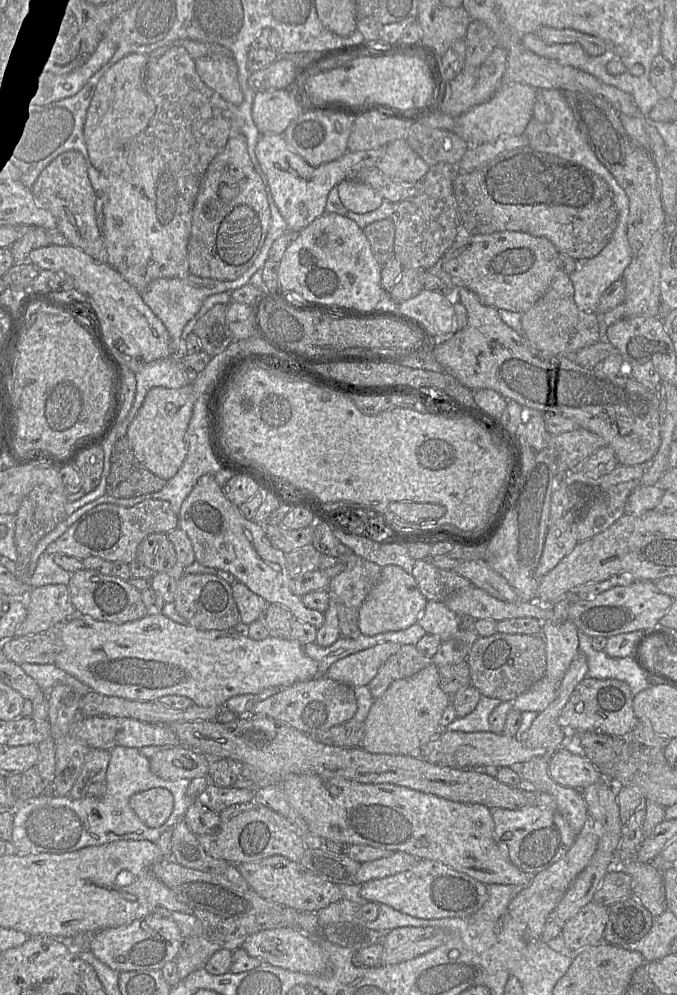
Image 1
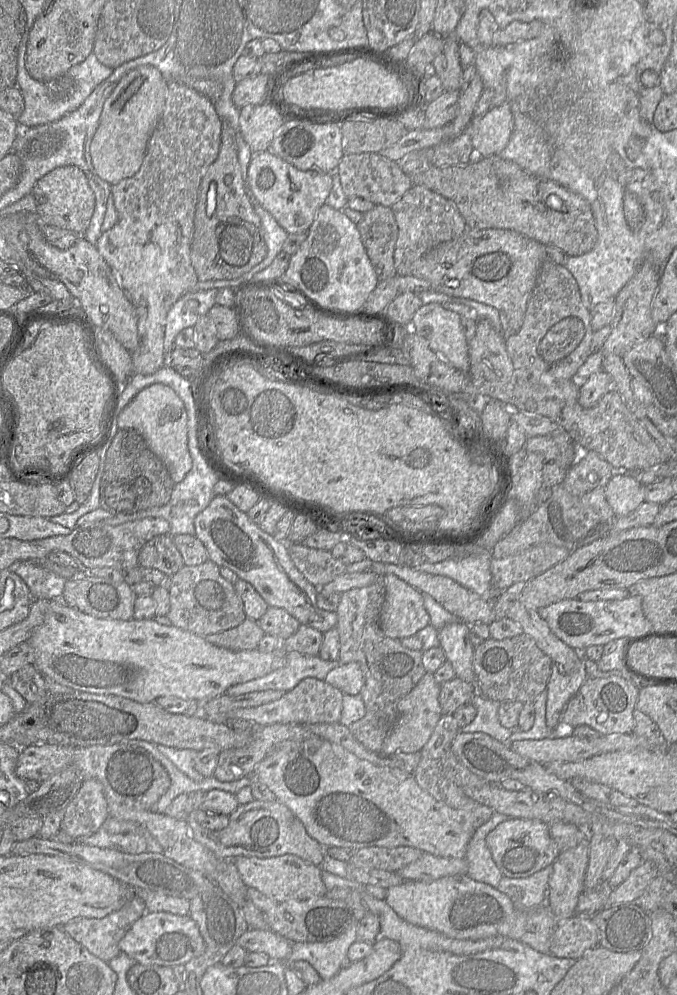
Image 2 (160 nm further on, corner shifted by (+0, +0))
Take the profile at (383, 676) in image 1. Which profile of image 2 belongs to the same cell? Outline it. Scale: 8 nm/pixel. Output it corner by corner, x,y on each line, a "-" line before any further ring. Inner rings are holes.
378,575
369,586
353,588
341,594
336,610
339,633
340,664
357,662
365,676
365,684
360,692
366,714
352,723
349,729
366,749
381,752
383,742
398,718
398,703
425,675
421,650
411,650
401,644
401,640
387,637
380,627
380,612
385,600
386,585
384,575

